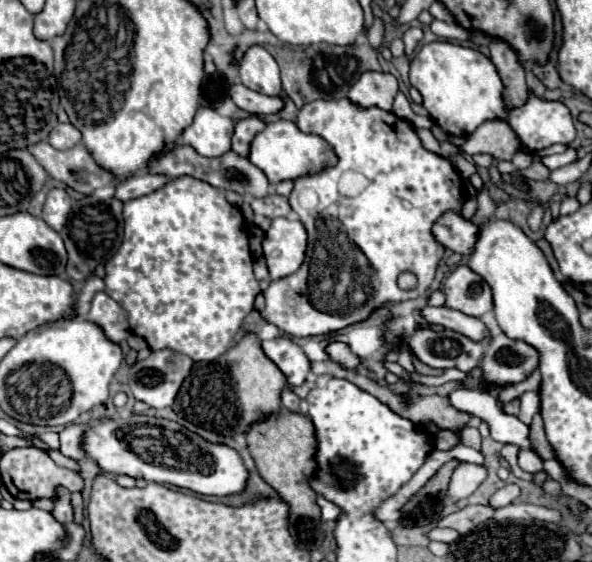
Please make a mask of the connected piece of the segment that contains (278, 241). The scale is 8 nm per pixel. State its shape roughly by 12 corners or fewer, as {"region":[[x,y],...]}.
{"region":[[277,217],[263,239],[271,279],[295,273],[305,257],[301,221]]}

